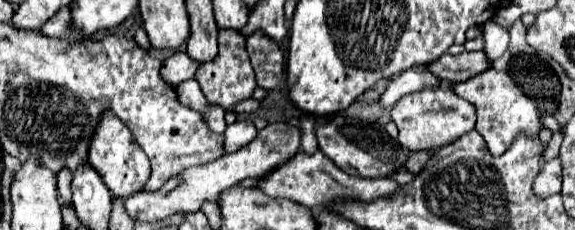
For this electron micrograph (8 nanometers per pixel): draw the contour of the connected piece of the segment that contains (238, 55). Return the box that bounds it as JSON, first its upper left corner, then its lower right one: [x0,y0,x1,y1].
[196,30,256,110]

